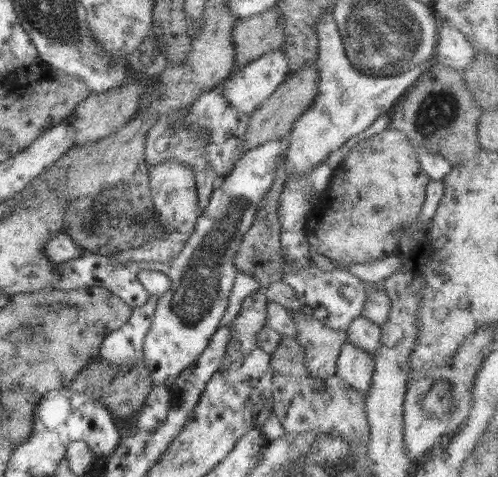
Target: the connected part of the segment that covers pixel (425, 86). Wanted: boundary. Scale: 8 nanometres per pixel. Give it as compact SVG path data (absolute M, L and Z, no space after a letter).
M434 63L416 80L415 86L407 91L405 99L396 102L389 126L392 129L404 132L406 136L411 138L417 152L428 152L434 154L434 156L442 156L444 159L448 158L449 162L451 160L451 163L452 158L456 158L456 154L460 154L460 160L464 162L468 158L477 156L478 150L481 148L478 138L476 138L476 131L479 116L482 113L480 103L466 87L462 71L440 63Z

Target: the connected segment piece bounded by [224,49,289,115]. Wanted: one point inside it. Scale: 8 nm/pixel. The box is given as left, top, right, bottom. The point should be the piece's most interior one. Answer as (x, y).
(258, 80)

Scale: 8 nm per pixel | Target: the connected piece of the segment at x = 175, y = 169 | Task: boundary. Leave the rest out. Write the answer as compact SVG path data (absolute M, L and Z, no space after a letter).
M164 162L164 164L147 165L149 170L149 189L153 205L159 215L159 222L166 232L182 232L190 236L194 232L201 208L198 202L198 186L193 172L182 164Z

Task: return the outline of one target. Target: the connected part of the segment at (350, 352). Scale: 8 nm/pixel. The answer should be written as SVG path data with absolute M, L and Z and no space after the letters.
M346 342L338 355L335 372L349 385L366 394L370 388L374 365L373 355Z

